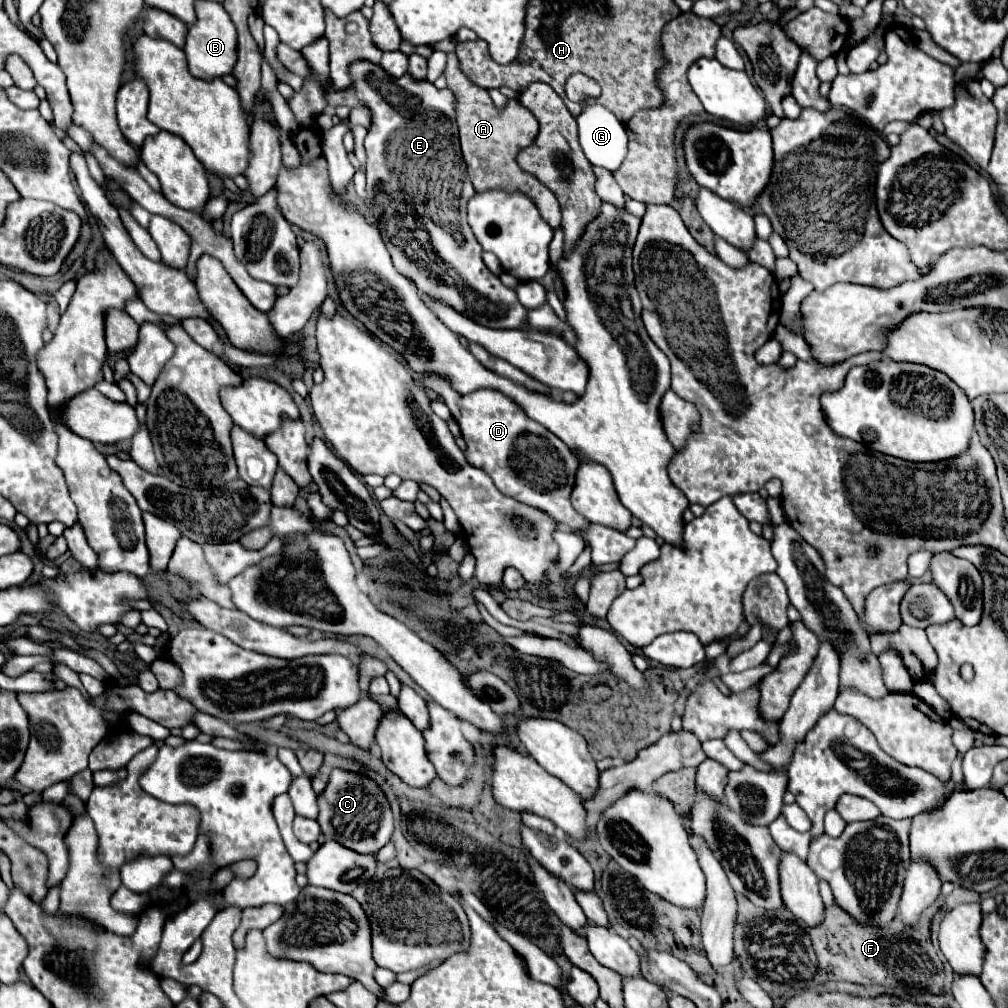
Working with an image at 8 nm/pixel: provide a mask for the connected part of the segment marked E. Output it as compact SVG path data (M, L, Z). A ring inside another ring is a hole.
M356 63L356 67L352 67L352 79L356 79L358 91L352 91L352 95L336 95L330 87L328 101L332 107L366 105L372 111L372 127L368 129L364 141L368 179L366 191L374 219L398 271L410 277L426 295L444 299L444 303L456 307L456 311L468 315L484 327L526 329L528 309L518 301L514 289L504 287L496 275L492 275L492 279L488 277L490 269L482 261L482 247L476 243L476 237L466 221L466 203L474 195L474 187L468 179L460 151L454 95L448 89L436 89L428 81L408 79L408 75L392 79L380 71L380 65L372 67L372 63Z

